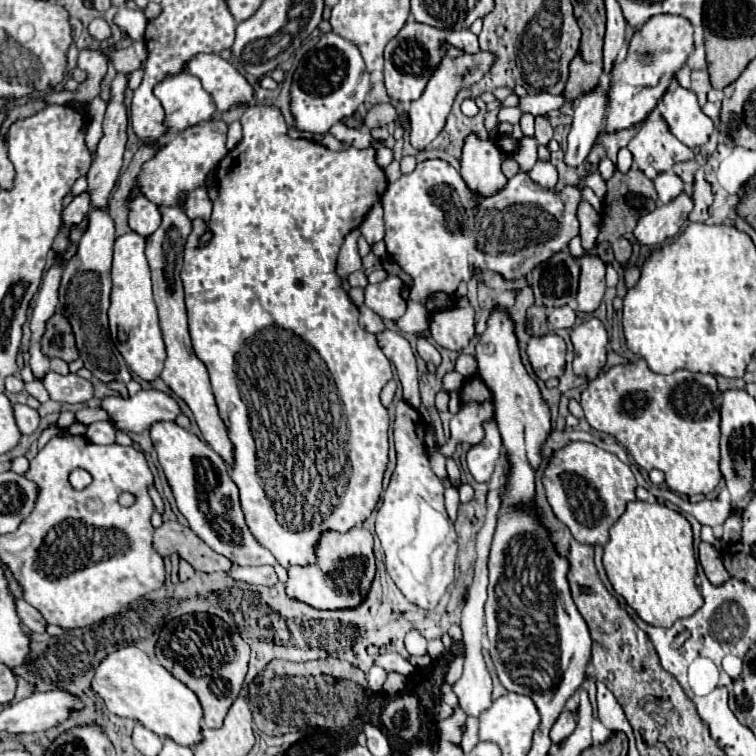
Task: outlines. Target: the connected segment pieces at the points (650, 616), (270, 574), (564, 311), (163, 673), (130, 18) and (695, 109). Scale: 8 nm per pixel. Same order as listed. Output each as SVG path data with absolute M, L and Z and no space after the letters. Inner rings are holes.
M635 500L627 504L627 510L611 528L603 552L603 566L613 590L651 626L669 628L675 620L691 616L703 604L695 586L697 560L691 524L687 518L659 502L649 504Z
M233 566L227 574L233 580L245 582L245 584L253 584L253 586L273 586L277 582L277 576L275 576L273 566L257 566L257 568Z
M559 306L555 310L549 312L549 326L553 330L559 330L559 328L571 328L575 324L575 310L571 310L569 306Z
M133 644L119 648L101 660L95 670L91 688L99 694L111 714L133 718L157 736L167 736L181 746L195 746L203 740L199 726L203 720L203 710L195 692L191 692L155 658L149 658Z
M123 6L117 10L113 22L131 40L145 40L145 28L147 28L149 20L145 18L145 14L141 10L131 10L131 8Z
M677 86L673 94L663 96L665 110L663 118L667 120L671 132L689 148L703 146L711 132L713 132L713 120L703 114L701 106L697 104L695 92Z

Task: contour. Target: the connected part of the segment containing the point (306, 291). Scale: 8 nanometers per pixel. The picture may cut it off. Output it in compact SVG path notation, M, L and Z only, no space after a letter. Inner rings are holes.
M247 106L243 116L243 140L219 162L219 198L213 202L213 214L207 222L193 220L193 232L185 246L185 264L181 270L181 280L185 286L185 304L189 316L189 332L193 340L195 354L209 370L211 388L217 398L219 414L227 426L229 438L235 446L235 464L231 468L231 480L239 488L241 508L247 520L247 526L255 540L265 546L283 568L289 566L309 566L315 564L315 544L325 530L347 532L353 526L361 526L373 508L379 502L381 480L387 468L387 430L389 430L389 412L381 404L381 388L393 378L391 362L381 352L375 334L359 326L359 310L341 288L341 278L335 272L337 252L343 244L345 234L359 228L367 212L375 202L381 200L387 190L385 170L375 162L375 148L345 148L333 152L313 140L289 138L287 124L281 112L275 106ZM203 232L211 232L211 240L205 246L199 246Z

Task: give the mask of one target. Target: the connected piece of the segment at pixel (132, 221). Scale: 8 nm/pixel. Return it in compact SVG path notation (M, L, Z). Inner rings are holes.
M145 196L133 198L129 202L129 226L141 236L149 236L155 232L161 224L161 212L159 206L149 202Z

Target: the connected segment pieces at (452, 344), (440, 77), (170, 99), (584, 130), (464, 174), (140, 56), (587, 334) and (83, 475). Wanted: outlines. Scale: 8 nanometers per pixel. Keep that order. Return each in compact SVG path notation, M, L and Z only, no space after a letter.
M457 298L449 308L429 314L429 330L433 340L447 350L463 350L475 334L475 310L467 298Z
M443 46L445 50L445 60L443 64L433 72L423 96L411 104L409 110L409 120L411 120L411 146L415 150L423 150L427 144L431 144L435 140L435 136L443 130L447 114L451 110L451 104L457 96L457 92L461 88L467 88L475 82L479 82L485 72L489 70L489 66L493 64L493 54L491 52L479 52L479 54L463 54L459 50L455 50L453 46Z
M179 72L175 76L165 76L155 86L155 96L165 108L169 132L161 138L161 144L167 144L169 138L189 126L211 120L215 114L215 102L201 86L201 80Z
M599 86L583 94L575 106L577 108L573 112L573 124L567 136L565 152L565 164L571 168L577 168L587 158L599 136L599 128L607 110L607 94L601 92Z
M475 134L467 136L461 156L461 178L479 198L493 196L505 188L507 178L501 172L501 156L495 142L479 140Z
M133 42L129 48L103 48L107 60L115 66L117 72L133 72L147 60L147 46L143 42Z
M591 318L571 330L571 342L575 350L573 360L573 372L577 376L585 376L587 380L593 380L599 370L605 366L607 358L607 344L609 336L601 320Z
M75 470L75 472L71 474L71 486L73 486L73 488L83 490L83 488L89 486L89 484L91 484L91 474L89 474L89 472L79 472L79 470Z

